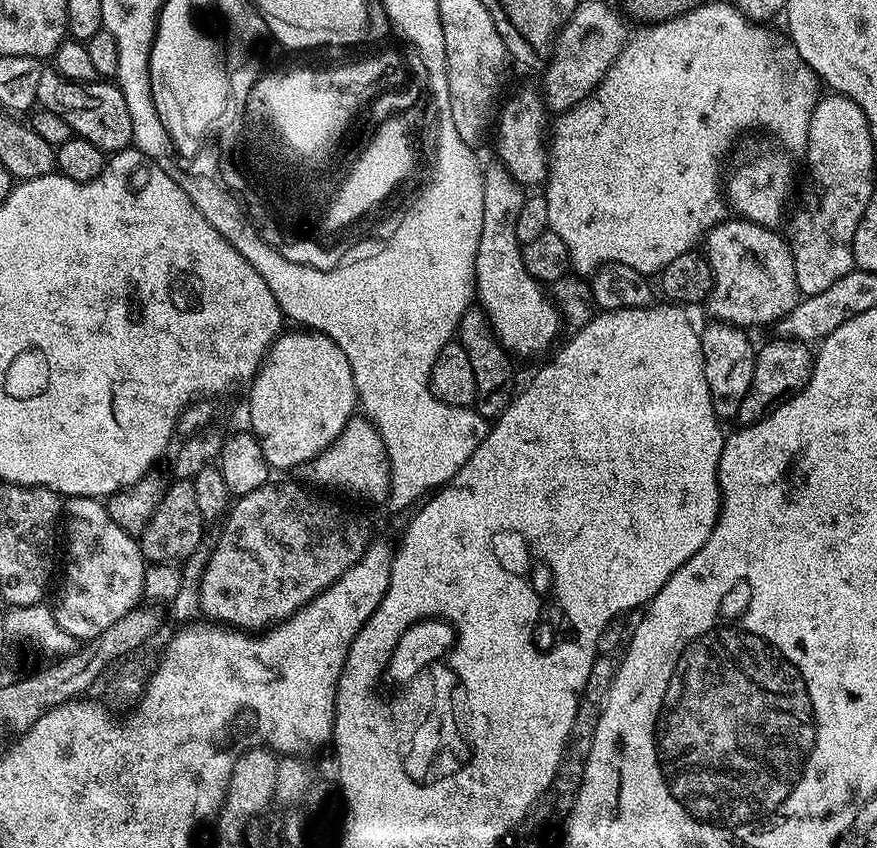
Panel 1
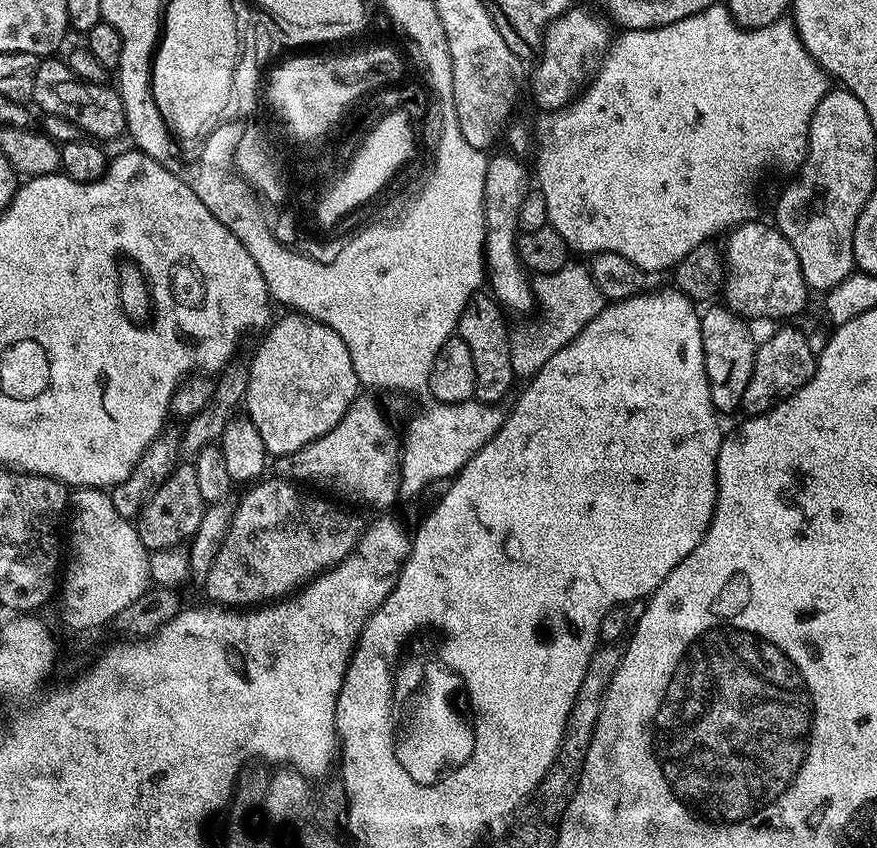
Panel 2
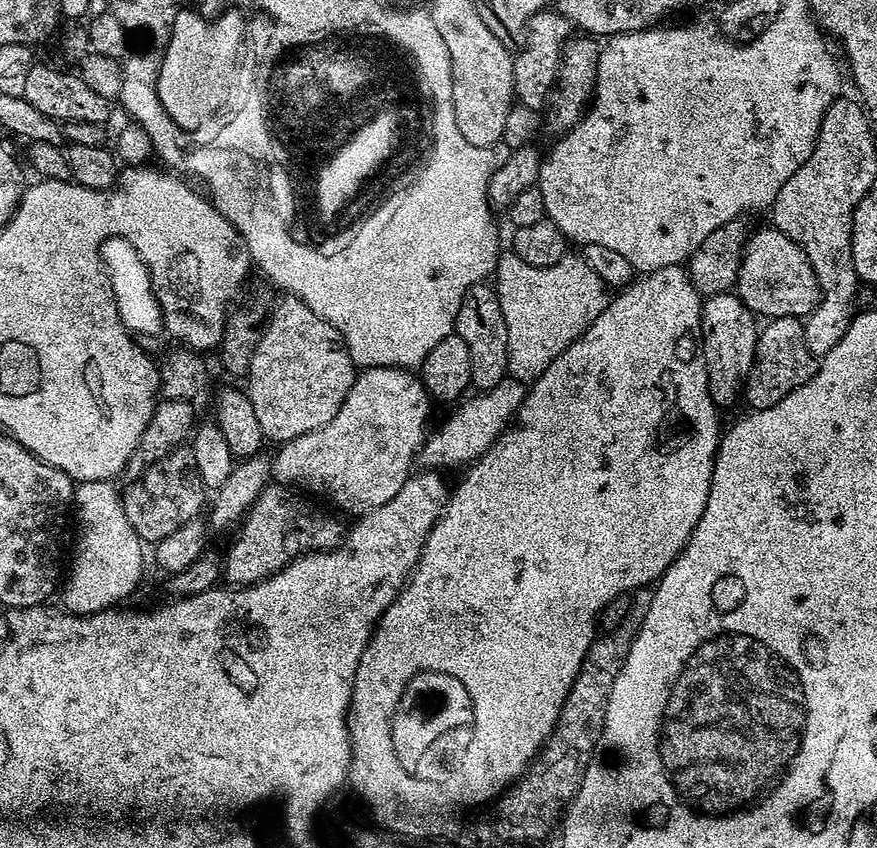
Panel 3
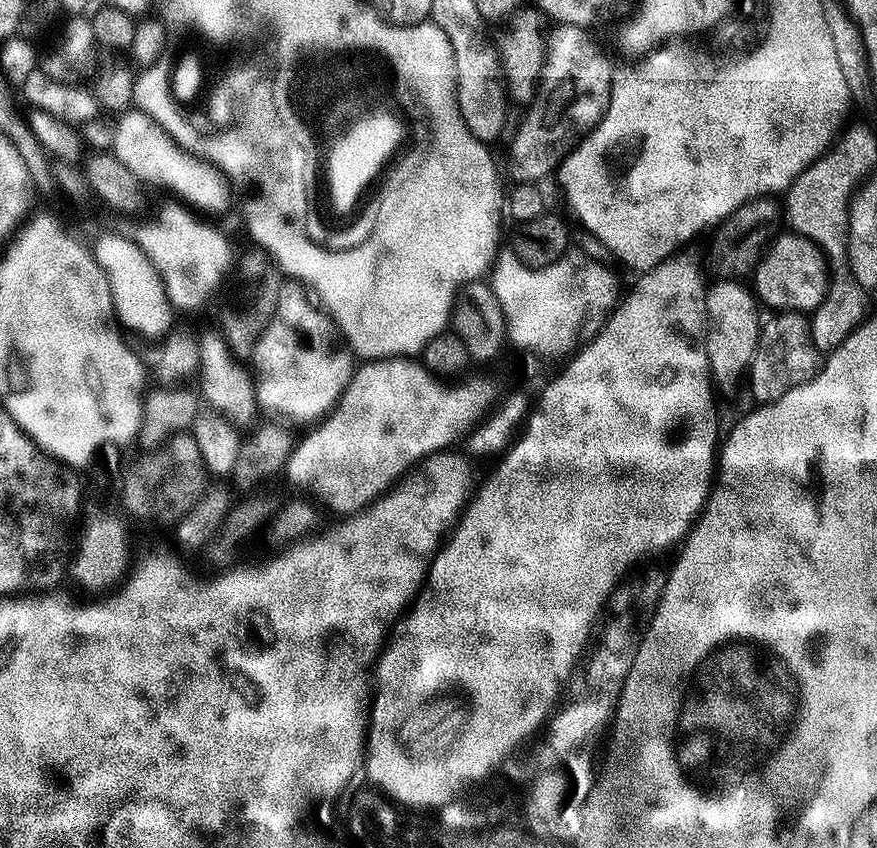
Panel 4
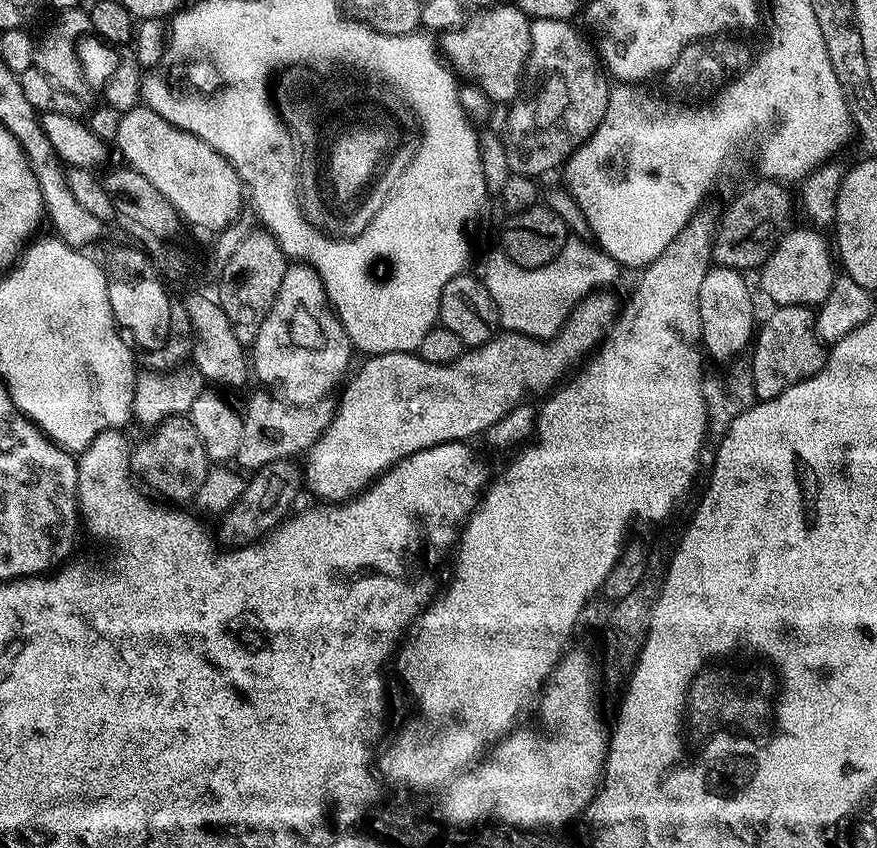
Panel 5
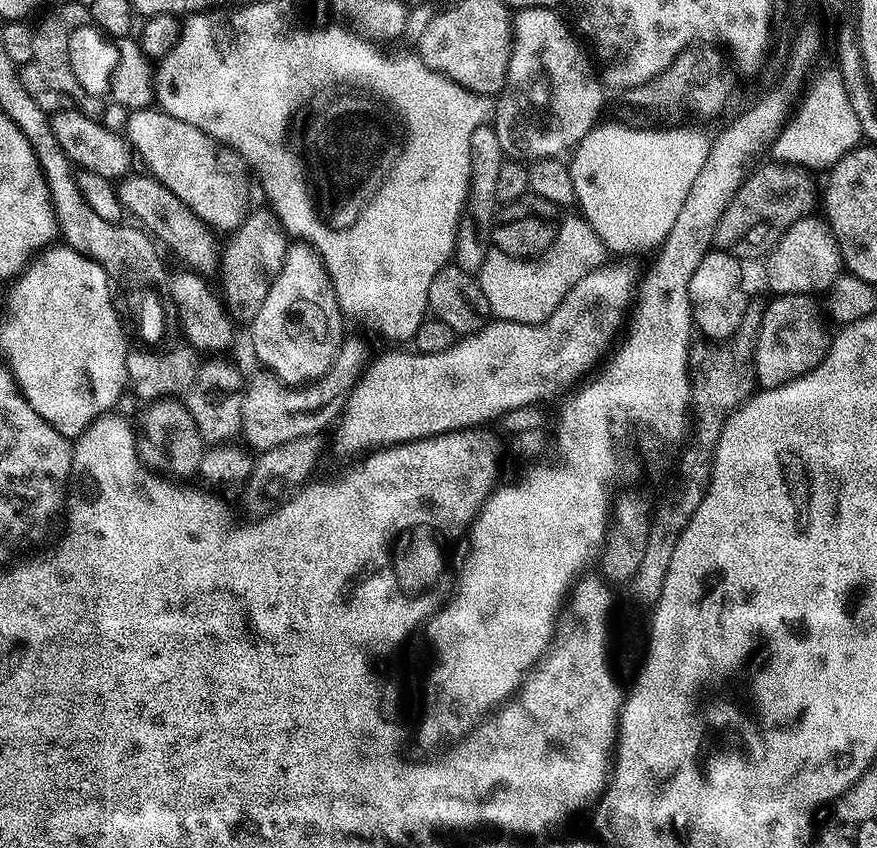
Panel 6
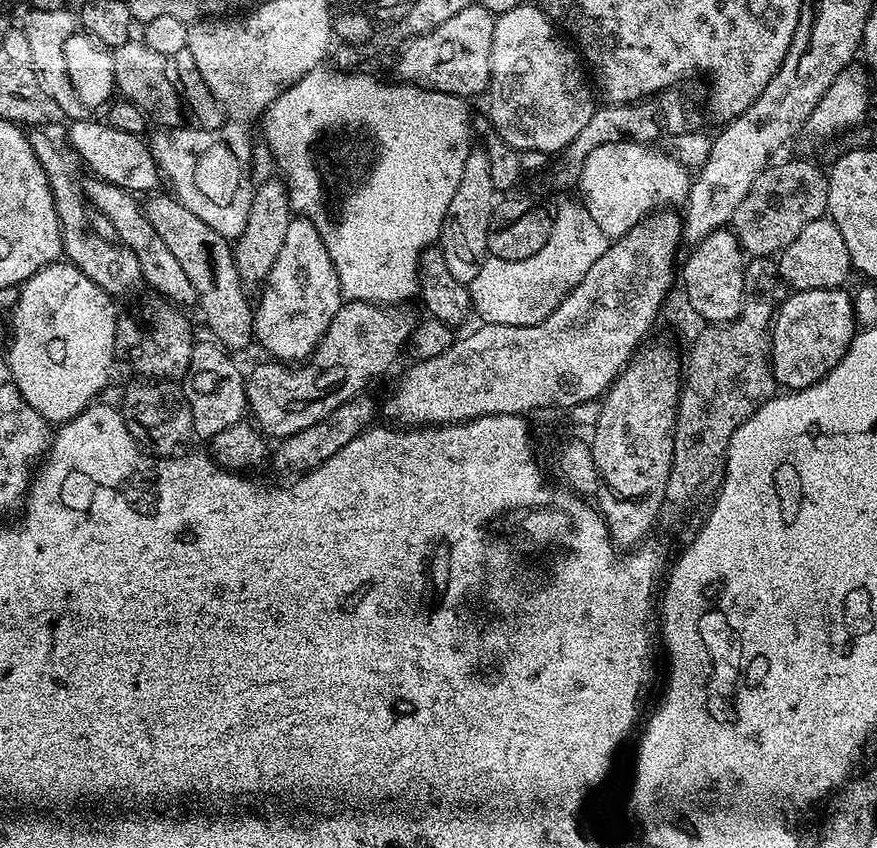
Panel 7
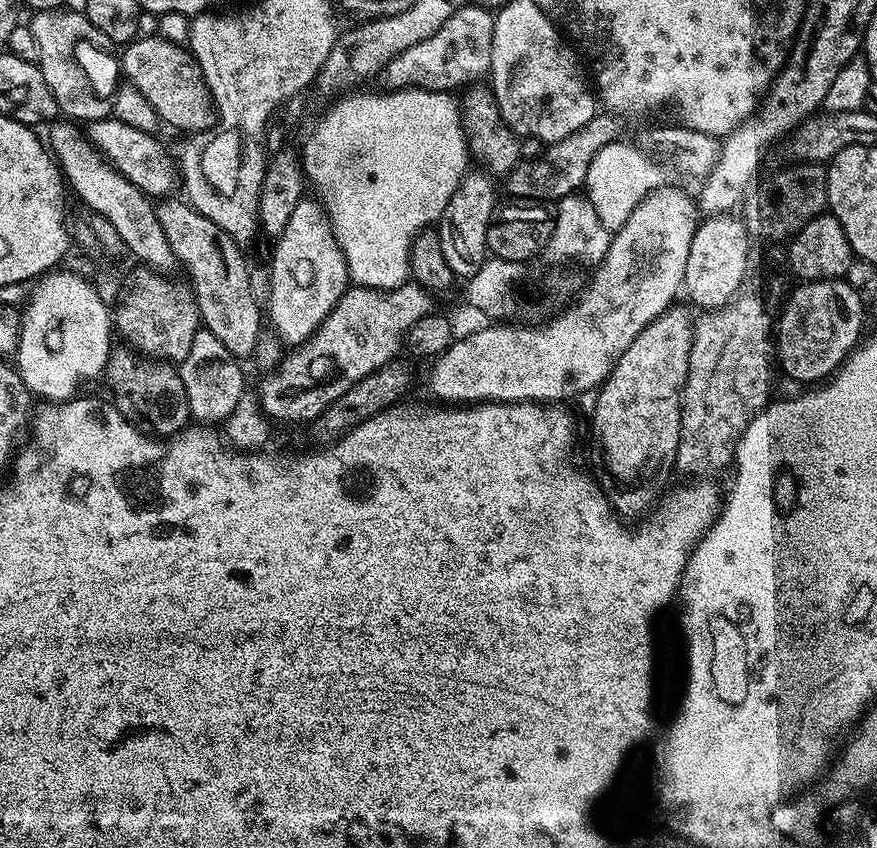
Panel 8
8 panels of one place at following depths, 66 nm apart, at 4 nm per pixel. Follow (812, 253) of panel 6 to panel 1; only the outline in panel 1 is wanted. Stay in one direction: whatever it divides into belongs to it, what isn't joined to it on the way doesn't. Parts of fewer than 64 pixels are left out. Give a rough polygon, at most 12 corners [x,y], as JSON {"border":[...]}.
{"border":[[708,229],[709,317],[775,325],[801,295],[779,231]]}

